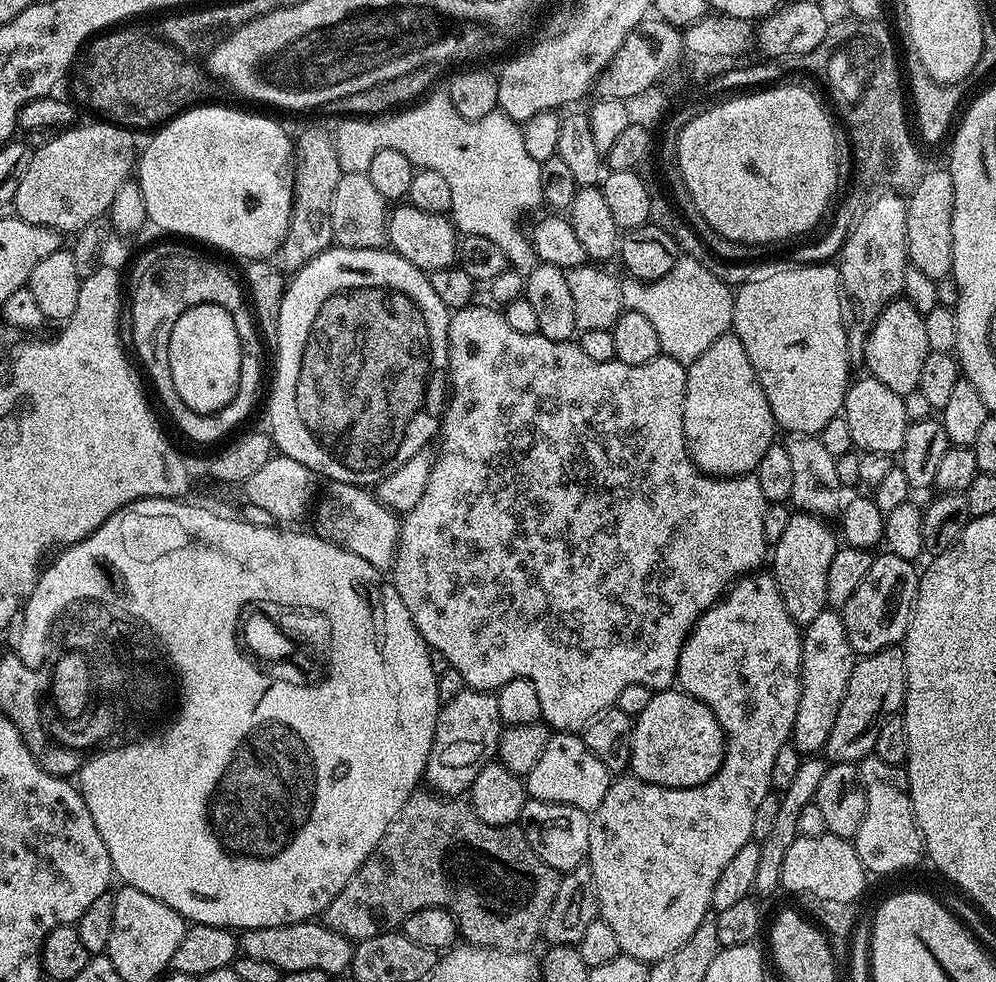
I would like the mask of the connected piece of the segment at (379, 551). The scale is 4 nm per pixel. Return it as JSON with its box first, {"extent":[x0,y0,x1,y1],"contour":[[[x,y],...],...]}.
{"extent":[311,480,400,569],"contour":[[[333,480],[325,483],[324,493],[319,493],[315,501],[311,531],[322,539],[339,548],[348,548],[358,558],[366,558],[374,567],[387,569],[396,554],[396,540],[400,536],[400,520],[397,513],[376,499],[367,487],[359,484],[347,484]]]}

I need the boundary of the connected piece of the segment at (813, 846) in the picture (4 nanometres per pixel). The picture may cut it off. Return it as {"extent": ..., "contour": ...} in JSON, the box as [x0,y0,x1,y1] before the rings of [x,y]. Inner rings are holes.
{"extent":[780,836,866,904],"contour":[[[800,836],[786,850],[780,867],[780,888],[783,891],[798,892],[801,897],[830,899],[833,902],[852,904],[864,892],[866,869],[856,853],[852,840],[837,836]]]}

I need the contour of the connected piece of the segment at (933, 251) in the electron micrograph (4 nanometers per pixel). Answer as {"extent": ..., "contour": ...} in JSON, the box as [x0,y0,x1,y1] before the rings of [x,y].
{"extent":[906,167,954,281],"contour":[[[947,167],[925,171],[914,186],[906,203],[906,250],[911,267],[922,270],[936,281],[945,279],[952,271],[952,206],[954,184]]]}

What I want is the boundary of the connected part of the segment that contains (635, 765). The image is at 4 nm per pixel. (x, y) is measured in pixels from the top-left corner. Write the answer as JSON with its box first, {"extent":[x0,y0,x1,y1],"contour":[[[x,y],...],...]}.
{"extent":[628,690,725,788],"contour":[[[660,690],[652,695],[650,702],[646,702],[646,710],[635,717],[628,767],[635,779],[645,780],[647,784],[661,784],[667,788],[693,788],[705,784],[722,766],[725,743],[720,719],[701,700],[683,690]]]}

